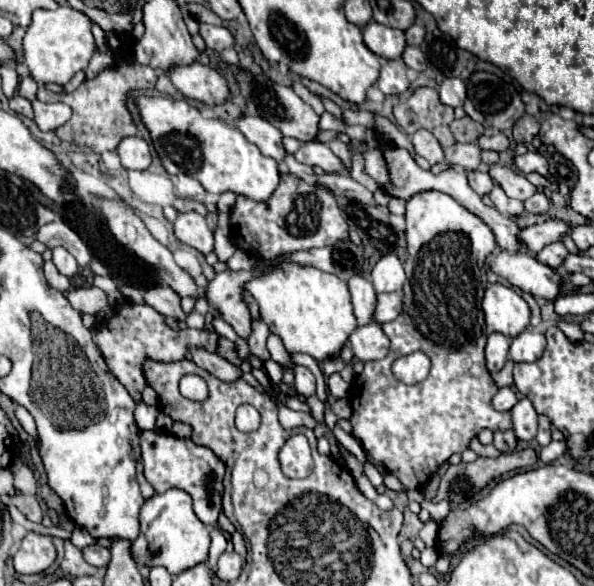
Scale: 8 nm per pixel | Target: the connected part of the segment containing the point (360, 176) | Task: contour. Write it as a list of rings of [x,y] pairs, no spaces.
[[[354,154],[354,164],[352,164],[350,176],[352,176],[356,182],[360,182],[362,186],[366,186],[370,192],[374,192],[374,190],[378,188],[378,184],[364,172],[364,164],[362,164],[362,156],[360,156],[360,154]]]

